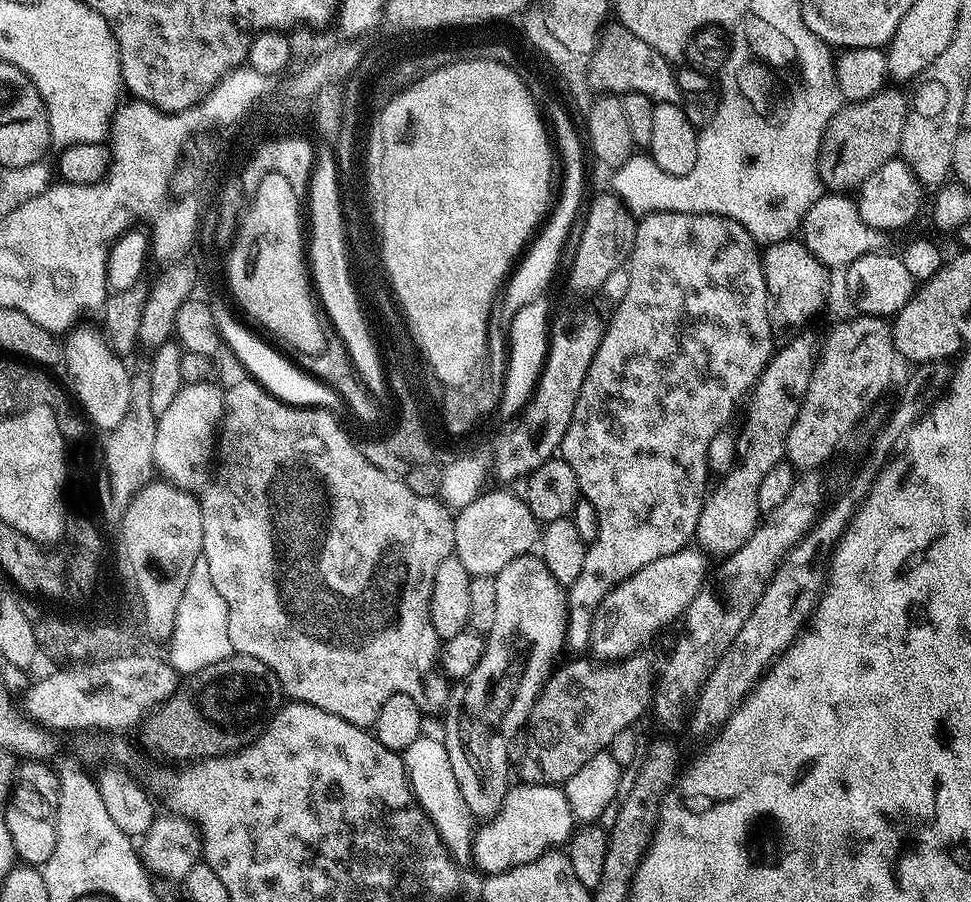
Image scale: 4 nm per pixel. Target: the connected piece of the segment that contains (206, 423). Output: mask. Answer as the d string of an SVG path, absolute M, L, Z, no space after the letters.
M214 382L185 384L174 398L174 402L170 404L170 410L166 410L156 418L156 437L151 459L156 460L157 466L160 467L159 475L164 477L168 483L193 494L199 493L209 483L214 453L218 448L218 429L224 418L225 389L218 388L215 384Z

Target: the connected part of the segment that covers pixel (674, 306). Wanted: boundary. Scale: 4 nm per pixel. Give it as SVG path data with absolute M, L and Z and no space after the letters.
M651 212L637 223L632 252L626 263L627 270L628 289L625 290L624 297L617 302L612 317L607 317L604 337L590 362L590 370L586 370L586 382L582 382L578 402L574 402L572 421L558 449L559 455L570 466L570 470L574 470L578 478L581 497L588 500L598 514L598 534L596 539L588 544L586 562L582 562L582 574L578 574L578 578L574 578L574 582L566 588L568 598L566 644L569 649L572 647L576 651L573 653L576 654L583 653L580 651L583 648L585 651L589 647L594 616L606 594L610 594L610 590L614 590L626 578L642 570L642 566L650 566L650 562L666 554L674 554L693 543L698 518L702 514L706 493L709 491L708 452L711 450L711 444L721 435L722 430L727 429L724 427L731 422L732 415L736 412L736 403L740 399L743 401L755 388L756 381L764 373L764 368L772 359L774 351L774 343L772 344L774 317L770 311L762 252L755 238L738 222L709 212L702 214Z

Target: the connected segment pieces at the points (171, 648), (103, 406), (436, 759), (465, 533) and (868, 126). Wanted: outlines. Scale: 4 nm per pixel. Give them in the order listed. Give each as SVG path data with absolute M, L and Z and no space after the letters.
M203 558L194 562L194 570L190 570L190 582L186 582L182 602L178 602L178 610L172 619L172 634L166 641L166 647L166 660L178 674L201 672L206 666L233 655L228 633L228 607L222 594L214 590L210 582L210 566L206 566Z
M72 330L67 333L66 351L62 360L68 363L68 372L72 375L72 384L76 387L76 396L80 399L83 415L98 427L111 430L120 425L126 418L126 410L130 410L130 386L133 373L123 359L117 356L108 341L99 331L80 332Z
M420 736L417 742L407 748L402 754L404 768L408 772L409 784L416 800L425 815L429 817L438 831L443 844L457 865L465 866L473 861L472 844L475 840L476 819L470 814L470 808L463 800L459 789L458 778L450 763L449 752L444 744Z
M484 490L470 506L455 513L454 555L466 566L469 576L495 577L514 558L529 555L537 547L541 531L541 525L517 493Z
M885 86L881 92L865 100L845 103L828 123L828 128L824 132L824 142L820 147L820 179L823 181L825 189L836 194L859 189L860 184L866 178L870 178L870 174L874 174L874 170L878 170L878 166L900 156L902 126L906 126L910 100L907 95L903 96L898 89L892 87L896 86Z

